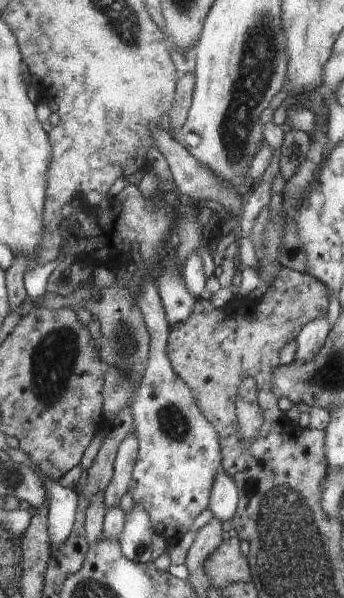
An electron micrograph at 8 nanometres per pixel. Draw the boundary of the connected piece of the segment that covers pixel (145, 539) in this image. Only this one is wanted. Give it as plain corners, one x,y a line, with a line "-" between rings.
134,504
130,514
124,513
124,530
120,534
122,554
138,564
144,564
152,560
152,538
155,534
148,512

